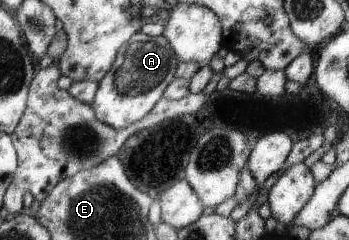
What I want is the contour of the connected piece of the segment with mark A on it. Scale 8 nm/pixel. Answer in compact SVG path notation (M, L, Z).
M164 36L135 37L118 49L110 71L100 81L91 103L95 118L116 129L124 129L148 115L175 78L179 59Z

